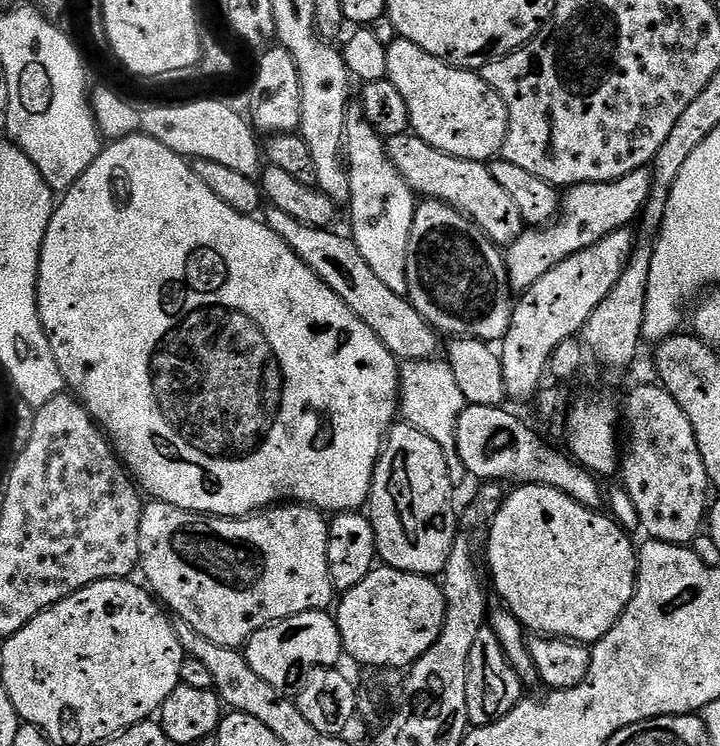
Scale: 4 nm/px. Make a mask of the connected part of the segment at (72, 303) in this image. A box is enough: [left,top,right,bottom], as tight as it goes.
[38,134,400,516]

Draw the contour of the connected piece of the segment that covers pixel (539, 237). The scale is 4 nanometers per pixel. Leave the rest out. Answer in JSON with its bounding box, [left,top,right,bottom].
[506,168,652,289]

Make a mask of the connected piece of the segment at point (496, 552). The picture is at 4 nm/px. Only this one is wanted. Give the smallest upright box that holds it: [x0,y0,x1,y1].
[486,484,638,646]

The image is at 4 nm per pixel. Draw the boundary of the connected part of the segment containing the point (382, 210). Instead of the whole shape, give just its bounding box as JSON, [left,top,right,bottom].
[344,106,418,296]

